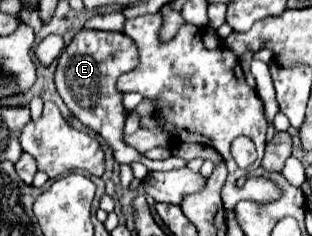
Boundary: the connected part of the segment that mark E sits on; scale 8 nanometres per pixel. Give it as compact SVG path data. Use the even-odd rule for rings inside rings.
M82 29L74 35L72 43L62 51L56 69L56 87L72 115L92 131L100 133L106 143L114 149L114 157L118 163L144 163L152 171L170 171L185 167L187 162L179 157L170 156L165 160L151 160L148 157L138 157L136 149L128 147L122 141L126 109L122 105L122 93L116 89L116 81L122 73L132 71L138 65L138 49L134 41L124 33L112 31L96 31Z

